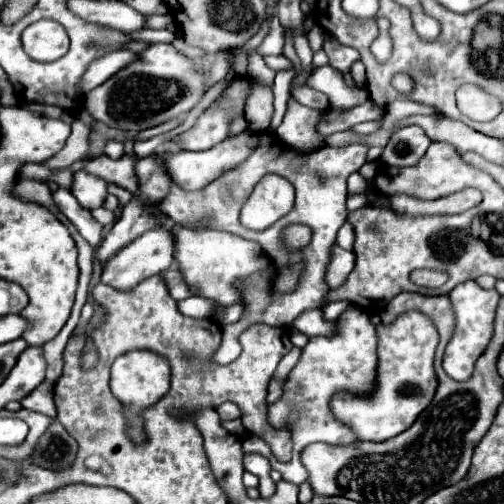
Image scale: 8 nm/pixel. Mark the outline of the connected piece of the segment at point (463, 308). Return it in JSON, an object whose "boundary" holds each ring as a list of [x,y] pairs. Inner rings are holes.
{"boundary":[[[466,281],[466,283],[454,287],[454,291],[450,291],[448,297],[452,301],[452,311],[454,311],[454,317],[456,317],[456,325],[454,325],[454,331],[452,331],[452,339],[446,345],[442,365],[444,365],[444,371],[452,379],[464,381],[466,377],[470,377],[476,359],[484,353],[484,349],[488,347],[488,339],[494,333],[498,293],[482,289],[476,281]]]}

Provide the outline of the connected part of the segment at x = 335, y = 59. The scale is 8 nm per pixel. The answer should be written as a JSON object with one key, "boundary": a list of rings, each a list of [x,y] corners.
{"boundary":[[[326,37],[324,39],[324,51],[330,59],[330,65],[338,71],[350,71],[350,65],[360,59],[358,51],[352,47],[346,47],[342,43],[338,43],[334,37]]]}

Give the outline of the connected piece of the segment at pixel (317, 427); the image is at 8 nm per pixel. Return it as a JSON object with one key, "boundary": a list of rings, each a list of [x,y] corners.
{"boundary":[[[348,305],[342,315],[338,317],[336,323],[336,333],[326,337],[314,337],[308,341],[308,345],[302,349],[302,357],[298,361],[298,365],[292,369],[288,383],[284,385],[284,395],[280,401],[270,405],[270,421],[278,423],[280,427],[290,429],[292,437],[294,437],[294,455],[288,463],[282,463],[274,457],[274,453],[270,451],[270,445],[260,439],[260,437],[244,437],[242,439],[242,449],[244,453],[260,453],[264,455],[272,469],[280,471],[284,481],[290,481],[294,485],[300,485],[308,479],[304,465],[300,463],[300,453],[306,445],[322,441],[322,443],[330,443],[330,445],[348,445],[358,441],[354,437],[354,433],[342,425],[340,421],[334,421],[328,401],[332,397],[332,393],[338,391],[352,391],[352,393],[364,393],[372,389],[374,383],[374,369],[378,363],[376,357],[376,331],[374,325],[370,323],[368,313],[358,307],[358,305]]]}

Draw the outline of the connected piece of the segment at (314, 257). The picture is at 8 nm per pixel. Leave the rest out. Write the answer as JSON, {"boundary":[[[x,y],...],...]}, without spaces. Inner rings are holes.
{"boundary":[[[258,133],[258,145],[248,155],[248,159],[242,161],[240,165],[236,165],[234,169],[224,171],[216,181],[208,183],[204,189],[186,191],[186,189],[178,187],[176,183],[170,185],[170,193],[160,203],[160,211],[166,217],[170,217],[174,223],[178,223],[182,227],[184,225],[192,227],[192,225],[204,221],[206,229],[220,229],[220,231],[228,231],[228,233],[240,235],[244,239],[256,241],[266,251],[266,255],[270,257],[272,265],[278,271],[282,271],[282,267],[290,267],[290,265],[304,267],[302,273],[298,275],[298,287],[290,293],[276,293],[276,291],[270,293],[270,285],[274,281],[274,275],[270,273],[270,269],[266,269],[262,273],[260,271],[252,273],[238,285],[242,289],[240,293],[242,293],[244,313],[242,313],[242,319],[232,325],[232,329],[224,329],[224,339],[212,355],[214,365],[228,365],[240,355],[238,335],[244,329],[248,329],[250,325],[266,323],[266,325],[274,325],[274,327],[286,327],[302,311],[322,307],[322,297],[328,291],[328,285],[324,283],[324,269],[330,259],[330,245],[334,245],[336,233],[348,217],[348,213],[346,213],[346,179],[348,179],[348,175],[352,175],[366,163],[366,151],[368,151],[368,147],[364,147],[364,145],[348,145],[348,147],[324,145],[310,153],[300,153],[300,151],[294,151],[294,149],[286,147],[284,143],[280,143],[276,135]],[[266,173],[276,173],[284,179],[288,179],[296,187],[296,201],[294,201],[292,211],[282,217],[284,221],[278,221],[264,231],[248,231],[240,225],[238,213],[240,213],[240,207],[244,205],[244,201],[250,197],[254,185]],[[318,173],[326,173],[326,181],[322,181]],[[290,221],[302,221],[302,223],[310,225],[310,229],[312,229],[310,245],[306,249],[300,249],[298,253],[286,253],[286,251],[282,251],[282,245],[280,245],[282,225],[290,225]]]}

